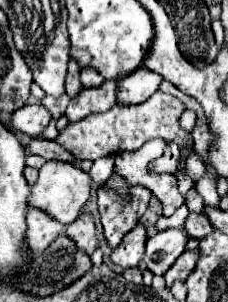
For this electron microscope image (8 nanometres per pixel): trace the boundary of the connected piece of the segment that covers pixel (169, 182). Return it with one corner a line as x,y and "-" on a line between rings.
161,174
161,176
151,176
145,182
137,182
145,188
149,188
163,204
163,214
171,216
175,212
175,208
179,208
185,198
179,194
177,190
177,180
173,174

